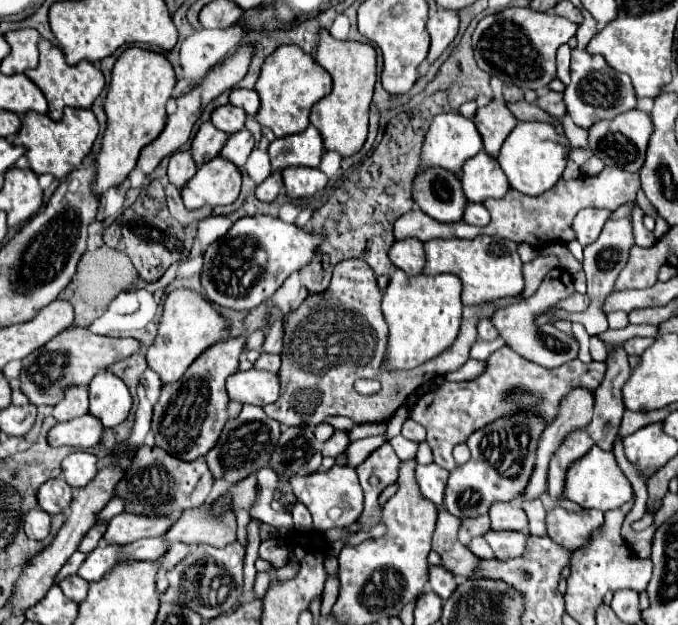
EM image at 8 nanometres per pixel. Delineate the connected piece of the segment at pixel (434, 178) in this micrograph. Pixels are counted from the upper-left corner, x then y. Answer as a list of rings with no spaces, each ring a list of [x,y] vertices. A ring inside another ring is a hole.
[[[427,169],[427,173],[419,173],[413,181],[413,199],[419,203],[419,207],[433,219],[441,223],[457,223],[463,219],[467,197],[461,189],[459,177],[453,173],[445,173],[445,169]]]

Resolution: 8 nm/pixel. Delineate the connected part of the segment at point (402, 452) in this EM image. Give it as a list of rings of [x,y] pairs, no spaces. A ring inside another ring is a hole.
[[[403,435],[393,437],[389,443],[393,445],[393,449],[395,449],[395,453],[399,455],[399,459],[411,459],[411,457],[415,457],[415,453],[417,453],[417,443],[411,441],[411,439],[405,439]]]

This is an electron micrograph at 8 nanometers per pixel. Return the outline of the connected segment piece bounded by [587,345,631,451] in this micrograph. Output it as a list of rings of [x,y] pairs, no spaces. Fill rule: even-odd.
[[[615,345],[609,351],[609,357],[619,361],[607,361],[607,375],[595,391],[593,421],[587,425],[589,437],[595,441],[595,445],[605,451],[613,451],[613,445],[619,437],[619,425],[625,411],[621,387],[631,375],[631,367],[623,345]]]

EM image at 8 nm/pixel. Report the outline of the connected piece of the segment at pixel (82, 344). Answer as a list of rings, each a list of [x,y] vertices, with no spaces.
[[[71,325],[65,331],[61,331],[57,337],[53,337],[47,345],[39,347],[35,353],[31,353],[23,359],[21,391],[35,405],[53,407],[63,399],[65,389],[75,387],[75,385],[87,387],[99,371],[107,369],[115,361],[131,357],[139,349],[141,349],[141,341],[137,341],[133,337],[115,339],[115,337],[107,337],[107,335],[95,335],[89,327]]]

